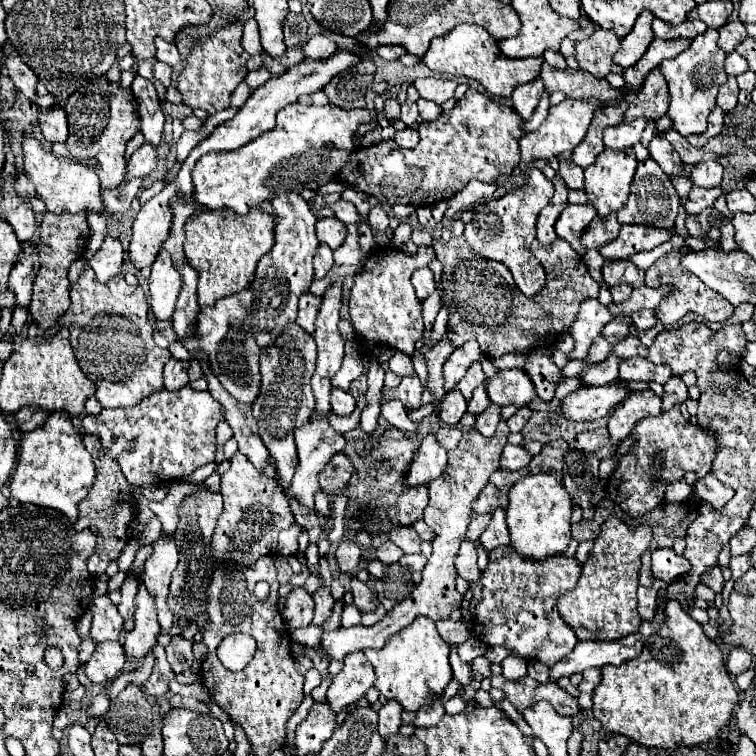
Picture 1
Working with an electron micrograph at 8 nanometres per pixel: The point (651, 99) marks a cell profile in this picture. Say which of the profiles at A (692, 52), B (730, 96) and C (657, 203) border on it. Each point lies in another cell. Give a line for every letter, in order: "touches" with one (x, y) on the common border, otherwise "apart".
A: touches (667, 88)
B: apart
C: apart

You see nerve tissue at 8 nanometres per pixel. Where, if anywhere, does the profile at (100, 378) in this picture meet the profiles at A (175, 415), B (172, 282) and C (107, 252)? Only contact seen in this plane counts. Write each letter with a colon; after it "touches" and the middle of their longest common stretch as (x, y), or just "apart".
A: touches (136, 404)
B: touches (150, 310)
C: touches (97, 279)

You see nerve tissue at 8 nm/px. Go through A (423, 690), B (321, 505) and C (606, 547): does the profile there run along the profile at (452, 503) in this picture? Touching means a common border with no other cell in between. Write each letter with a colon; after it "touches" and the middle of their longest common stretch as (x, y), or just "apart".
A: touches (400, 630)
B: apart
C: apart

